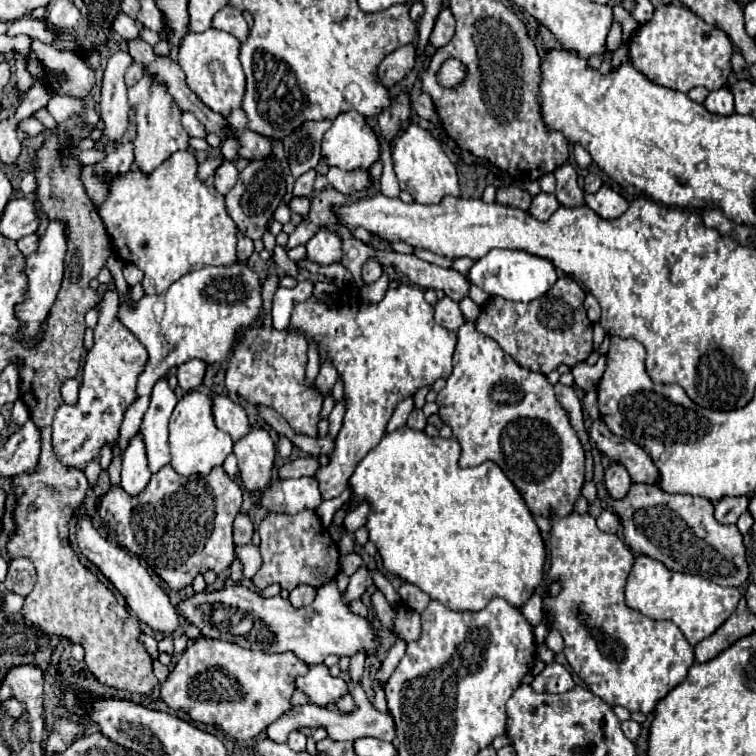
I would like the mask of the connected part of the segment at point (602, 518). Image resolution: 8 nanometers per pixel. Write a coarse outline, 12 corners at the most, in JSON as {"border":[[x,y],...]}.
{"border":[[602,510],[598,528],[602,532],[616,532],[620,520],[614,512]]}

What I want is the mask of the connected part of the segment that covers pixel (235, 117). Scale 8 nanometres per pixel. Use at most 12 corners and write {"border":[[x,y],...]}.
{"border":[[234,110],[228,124],[240,132],[246,130],[248,120],[242,110]]}

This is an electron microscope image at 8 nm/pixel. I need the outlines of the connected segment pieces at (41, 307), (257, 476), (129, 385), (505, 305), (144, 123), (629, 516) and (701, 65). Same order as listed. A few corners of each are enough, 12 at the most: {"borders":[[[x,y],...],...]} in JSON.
{"borders":[[[50,220],[26,258],[28,292],[18,306],[34,338],[60,290],[66,226]],[[258,426],[234,444],[240,482],[258,494],[272,480],[274,440]],[[100,300],[76,406],[60,406],[52,444],[86,468],[118,436],[148,360]],[[560,276],[532,302],[488,298],[474,324],[548,374],[592,352],[586,292]],[[164,84],[128,88],[138,136],[134,162],[156,170],[190,150],[182,112]],[[632,484],[606,498],[624,542],[740,588],[750,568],[712,502]],[[660,6],[628,42],[650,82],[718,90],[730,38],[684,6]]]}

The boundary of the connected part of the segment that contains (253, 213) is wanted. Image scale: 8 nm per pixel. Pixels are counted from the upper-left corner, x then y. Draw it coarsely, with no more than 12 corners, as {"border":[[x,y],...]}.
{"border":[[276,156],[252,160],[226,194],[238,230],[262,238],[286,192]]}

